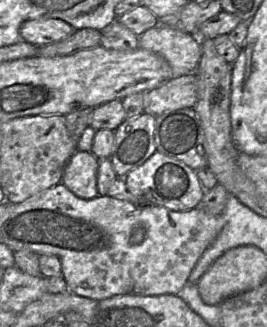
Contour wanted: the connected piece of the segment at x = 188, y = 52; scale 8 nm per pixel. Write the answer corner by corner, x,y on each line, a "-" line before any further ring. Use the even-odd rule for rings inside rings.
161,24
139,36
139,48
164,58
172,70
172,78
193,73
202,55
198,36

